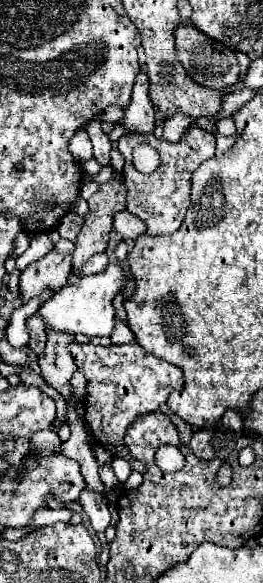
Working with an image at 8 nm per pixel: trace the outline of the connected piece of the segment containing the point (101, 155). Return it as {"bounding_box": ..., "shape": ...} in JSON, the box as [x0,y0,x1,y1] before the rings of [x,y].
{"bounding_box":[86,117,112,167],"shape":[[[94,117],[86,123],[86,133],[90,135],[90,141],[94,145],[94,159],[104,167],[110,163],[110,149],[112,149],[112,143],[108,139],[108,135],[102,131],[100,127],[100,117]]]}

